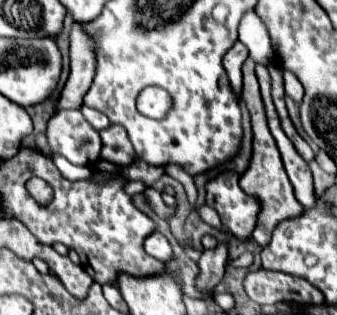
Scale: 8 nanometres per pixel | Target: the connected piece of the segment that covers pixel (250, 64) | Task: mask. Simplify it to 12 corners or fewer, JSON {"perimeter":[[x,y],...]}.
{"perimeter":[[255,61],[243,63],[241,97],[251,113],[253,153],[241,189],[263,201],[253,239],[303,215],[269,133]]}

